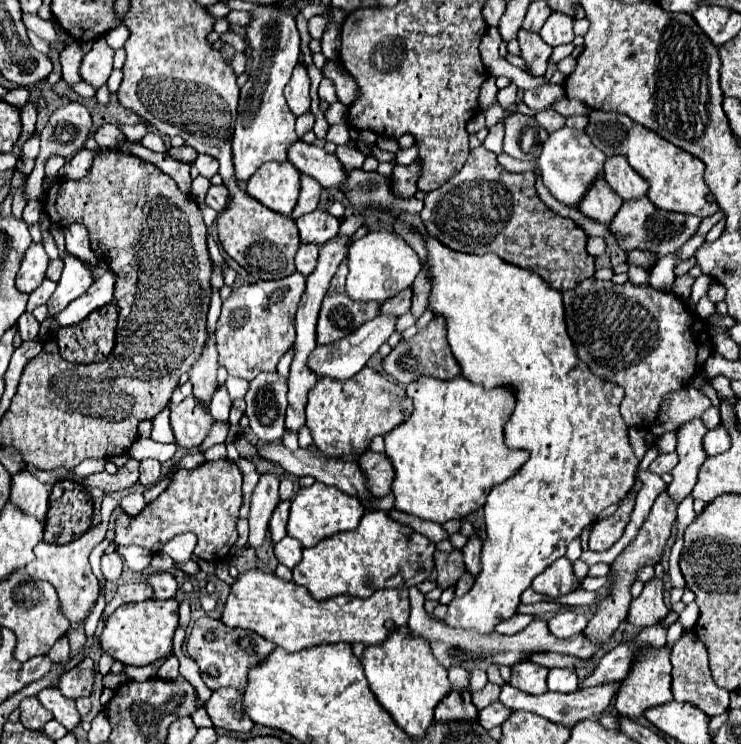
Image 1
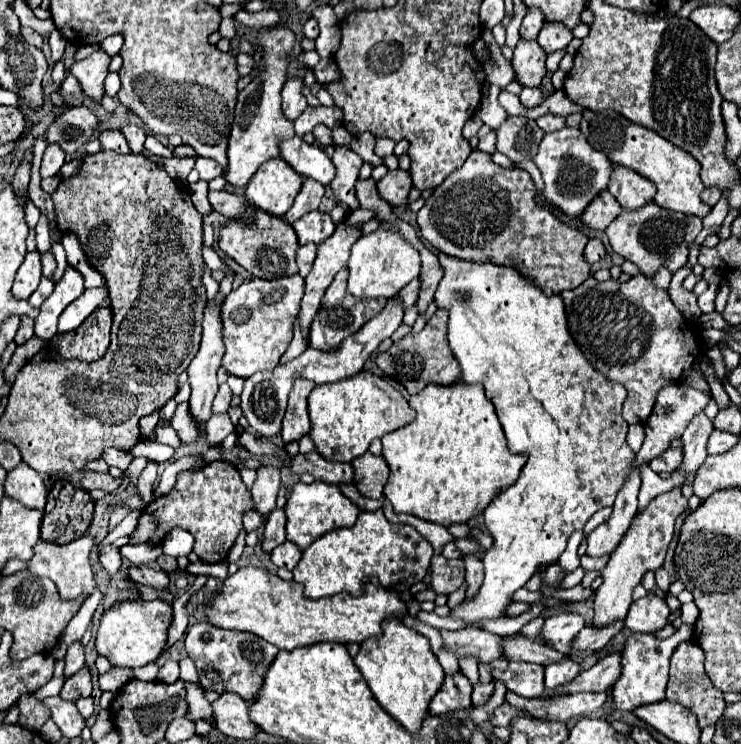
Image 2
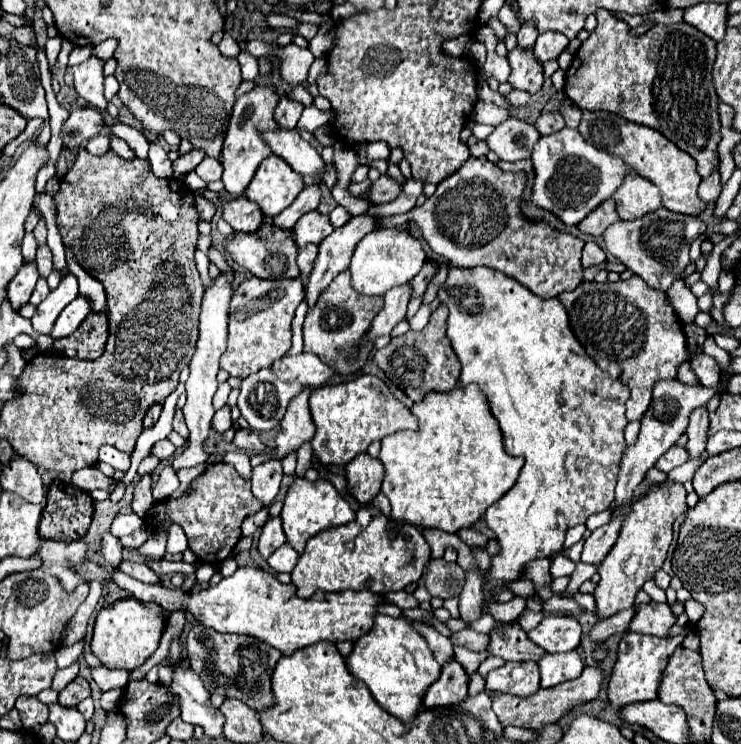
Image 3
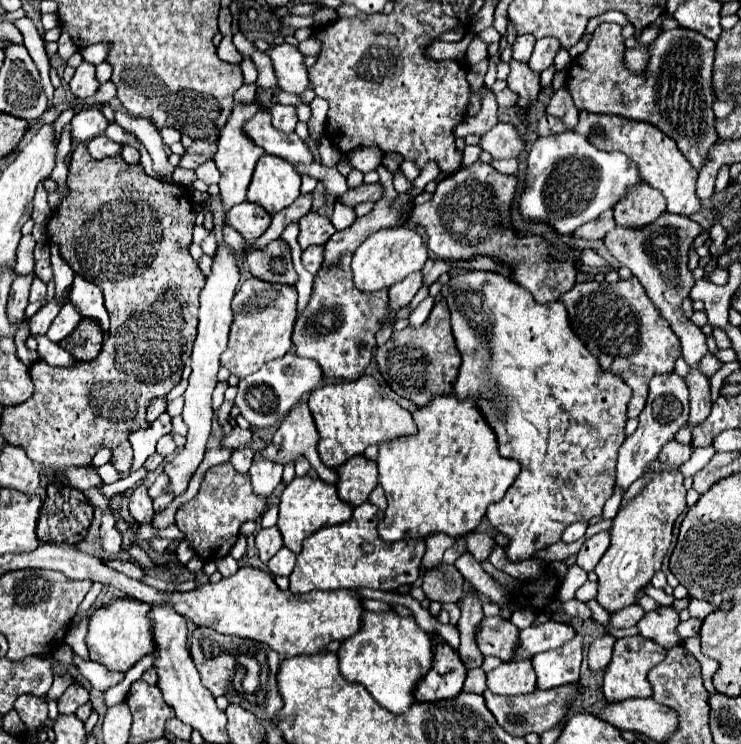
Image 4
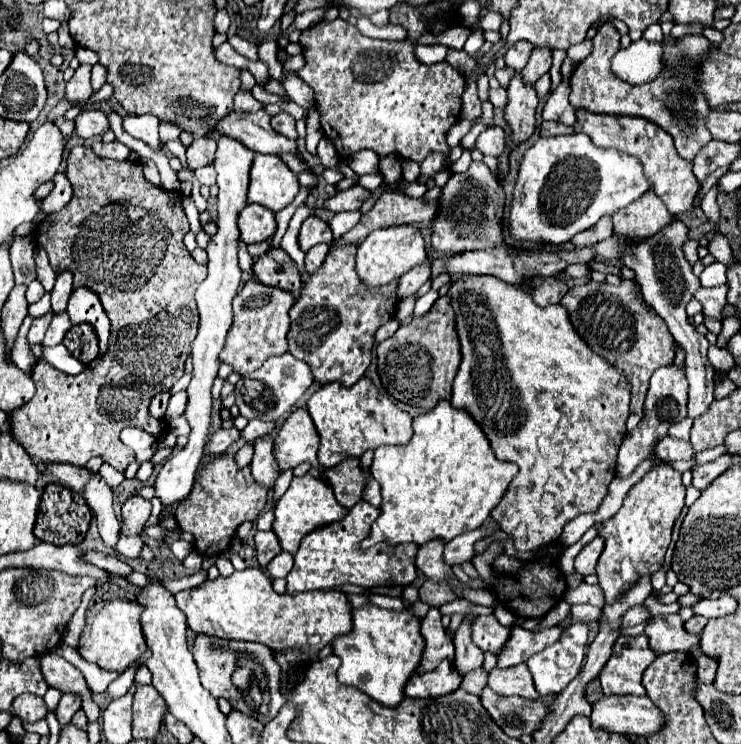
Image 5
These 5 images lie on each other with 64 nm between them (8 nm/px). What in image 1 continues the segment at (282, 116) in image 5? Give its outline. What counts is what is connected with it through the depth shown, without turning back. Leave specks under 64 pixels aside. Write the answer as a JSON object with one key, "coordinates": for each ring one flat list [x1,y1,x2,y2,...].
{"coordinates":[[298,64,294,68,294,74,288,86,284,88,284,96,286,96,290,110,296,116,310,112,310,76,308,76,306,64]]}

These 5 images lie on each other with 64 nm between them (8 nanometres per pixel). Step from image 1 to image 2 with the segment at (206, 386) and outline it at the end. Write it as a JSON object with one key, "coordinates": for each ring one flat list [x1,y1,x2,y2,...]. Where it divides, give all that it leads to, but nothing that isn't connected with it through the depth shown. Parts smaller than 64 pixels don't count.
{"coordinates":[[218,294,216,296,216,306,210,306,206,304,206,310,204,310,204,322,202,322,202,344,200,344,200,350,196,354,196,358,192,360,192,364,188,366,188,382,190,382,190,388,192,388,192,394,190,394,190,412,194,416,194,420,204,426,206,420,212,416,212,400,218,392,218,382,216,382,216,372,220,368,220,360,222,360,222,354,224,354,224,344,222,344,222,322,220,322,220,304,222,304,224,296]]}

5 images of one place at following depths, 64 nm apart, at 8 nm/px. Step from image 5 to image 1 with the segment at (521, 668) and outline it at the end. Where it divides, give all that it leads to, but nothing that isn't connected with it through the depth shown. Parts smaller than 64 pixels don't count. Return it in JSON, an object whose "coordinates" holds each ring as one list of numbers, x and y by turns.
{"coordinates":[[530,660,512,666,512,678,510,684,520,688,522,692,528,694,542,694,546,690,546,678,548,678,548,668,540,664,532,664]]}

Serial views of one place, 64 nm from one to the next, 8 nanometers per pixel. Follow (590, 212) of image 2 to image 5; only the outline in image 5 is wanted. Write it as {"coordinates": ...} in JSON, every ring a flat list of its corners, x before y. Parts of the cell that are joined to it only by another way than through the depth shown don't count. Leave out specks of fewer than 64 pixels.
{"coordinates":[[602,216,602,218,598,220,598,224,594,224,592,228,588,228,588,230,576,234,576,236,572,238,572,242,574,242,576,246,592,246,592,244,602,242,604,238,608,238,608,236,612,236,612,234,614,234,614,232,612,232,612,218,610,218,610,216]]}

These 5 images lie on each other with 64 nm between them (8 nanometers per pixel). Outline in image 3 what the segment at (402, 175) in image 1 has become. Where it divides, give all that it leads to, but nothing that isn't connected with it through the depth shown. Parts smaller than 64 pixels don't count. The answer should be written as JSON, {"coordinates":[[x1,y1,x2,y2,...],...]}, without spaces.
{"coordinates":[[384,174,384,176,380,176,380,178,370,186,370,200,372,200,372,204,392,202,394,198,398,198,398,194,402,192,402,188,404,188,404,184,394,182,392,176]]}

